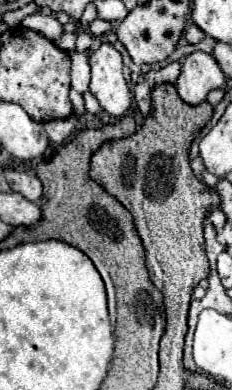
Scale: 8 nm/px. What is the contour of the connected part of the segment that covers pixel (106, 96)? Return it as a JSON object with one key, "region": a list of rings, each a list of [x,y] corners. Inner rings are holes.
{"region":[[[101,44],[97,52],[89,56],[91,66],[91,94],[99,100],[101,108],[109,116],[123,116],[131,106],[129,86],[123,78],[121,54],[111,44]]]}

